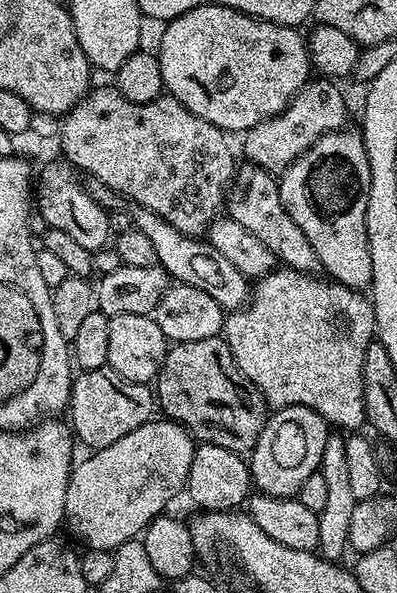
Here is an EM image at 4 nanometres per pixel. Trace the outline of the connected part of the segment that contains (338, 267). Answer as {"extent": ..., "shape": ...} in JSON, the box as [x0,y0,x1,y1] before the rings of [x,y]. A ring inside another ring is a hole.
{"extent":[278,128,373,292],"shape":[[[344,128],[321,135],[293,164],[282,171],[278,179],[281,200],[291,219],[305,232],[317,260],[323,265],[322,273],[328,279],[339,282],[360,292],[366,291],[373,280],[373,256],[367,235],[367,205],[371,191],[371,169],[369,156],[358,129]]]}

